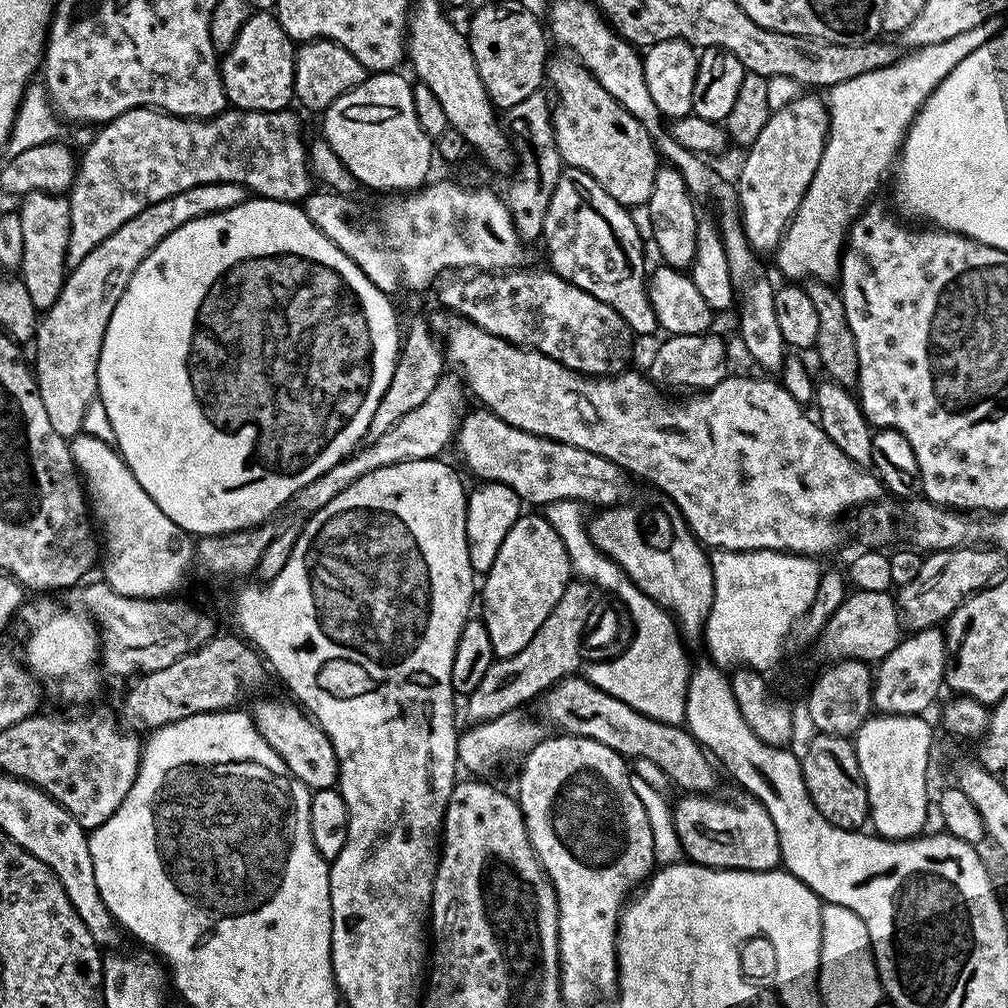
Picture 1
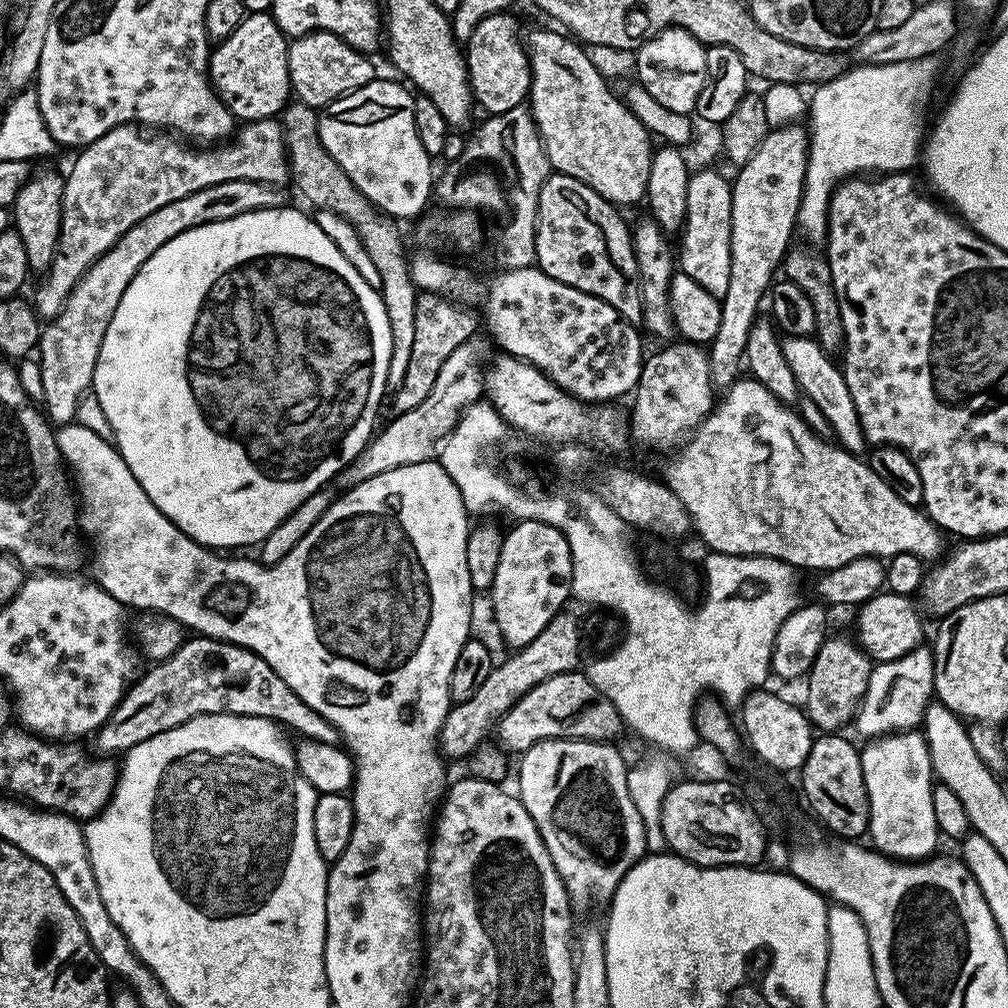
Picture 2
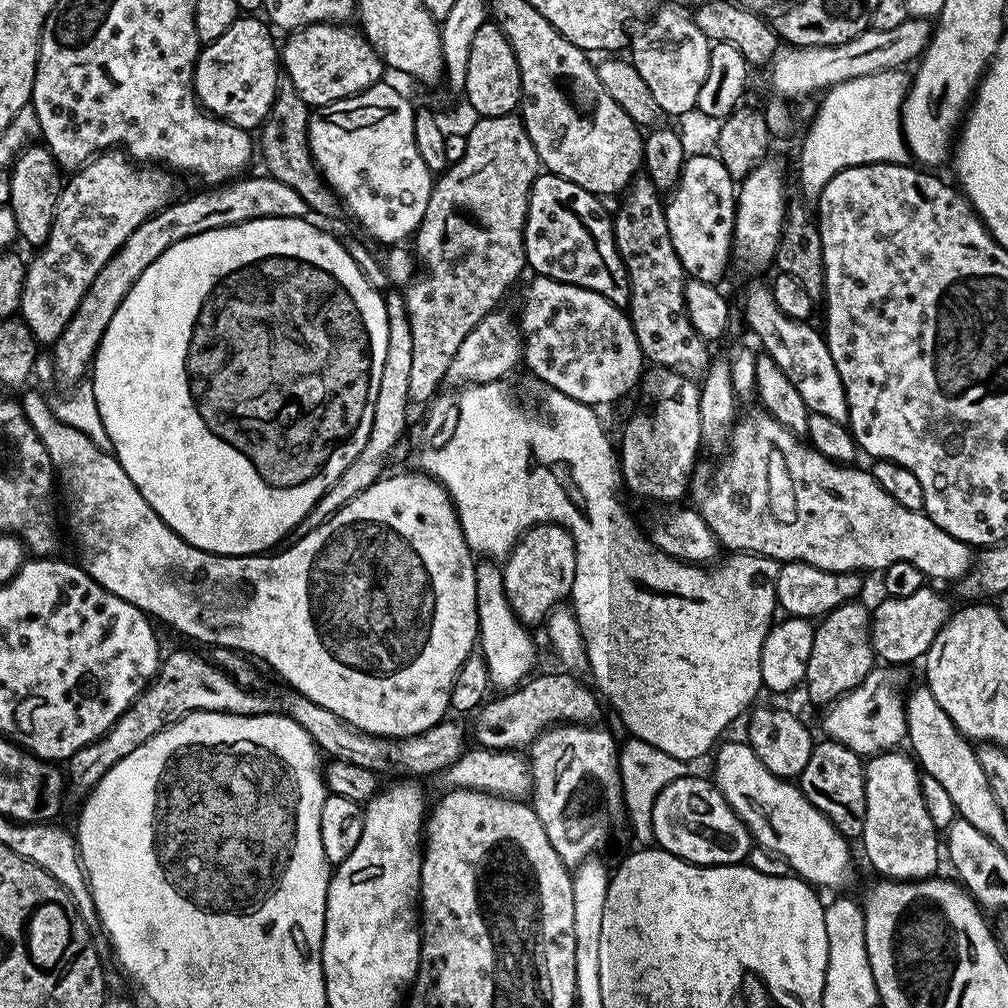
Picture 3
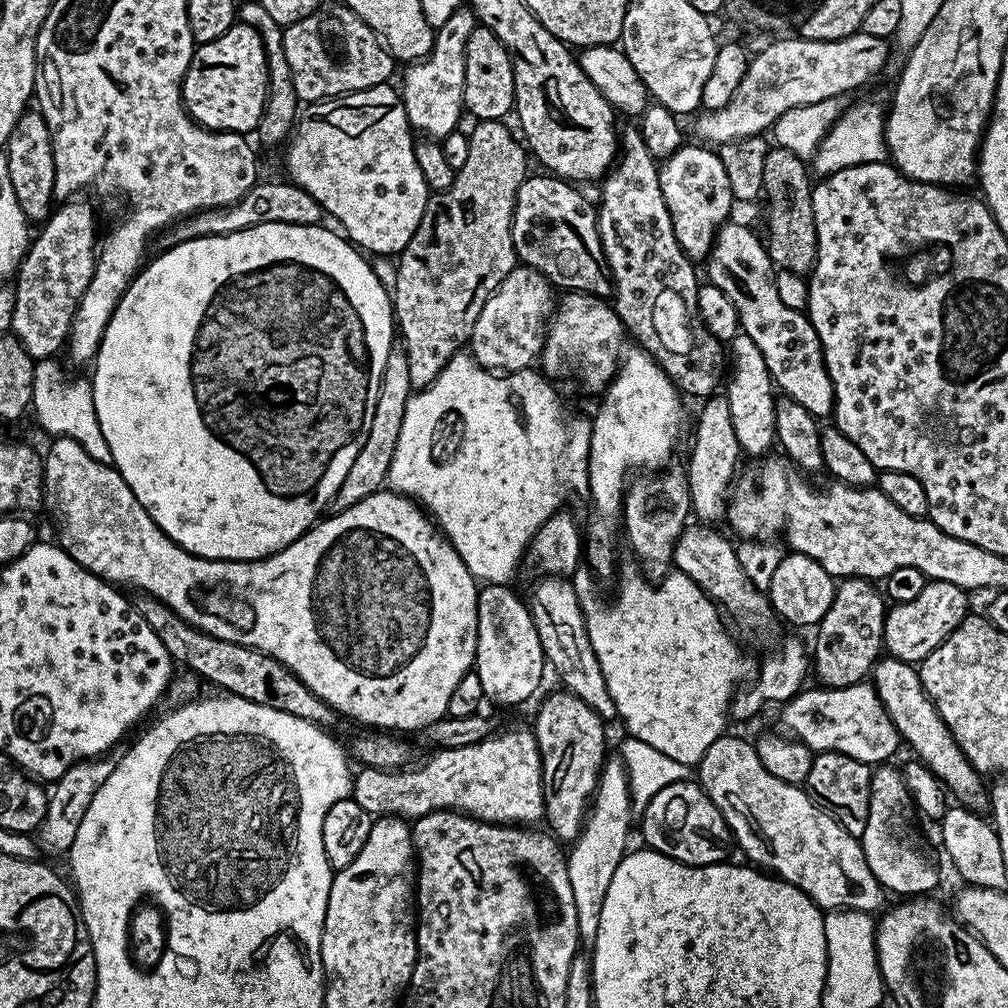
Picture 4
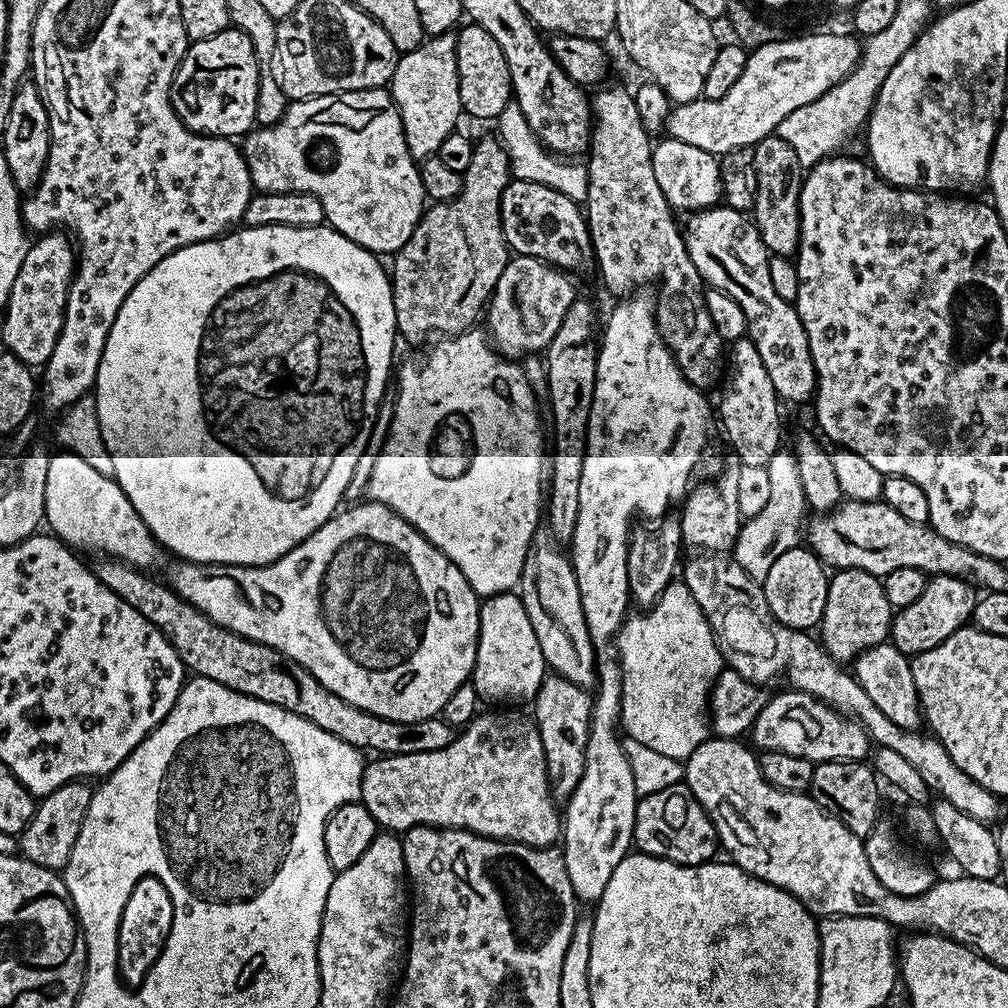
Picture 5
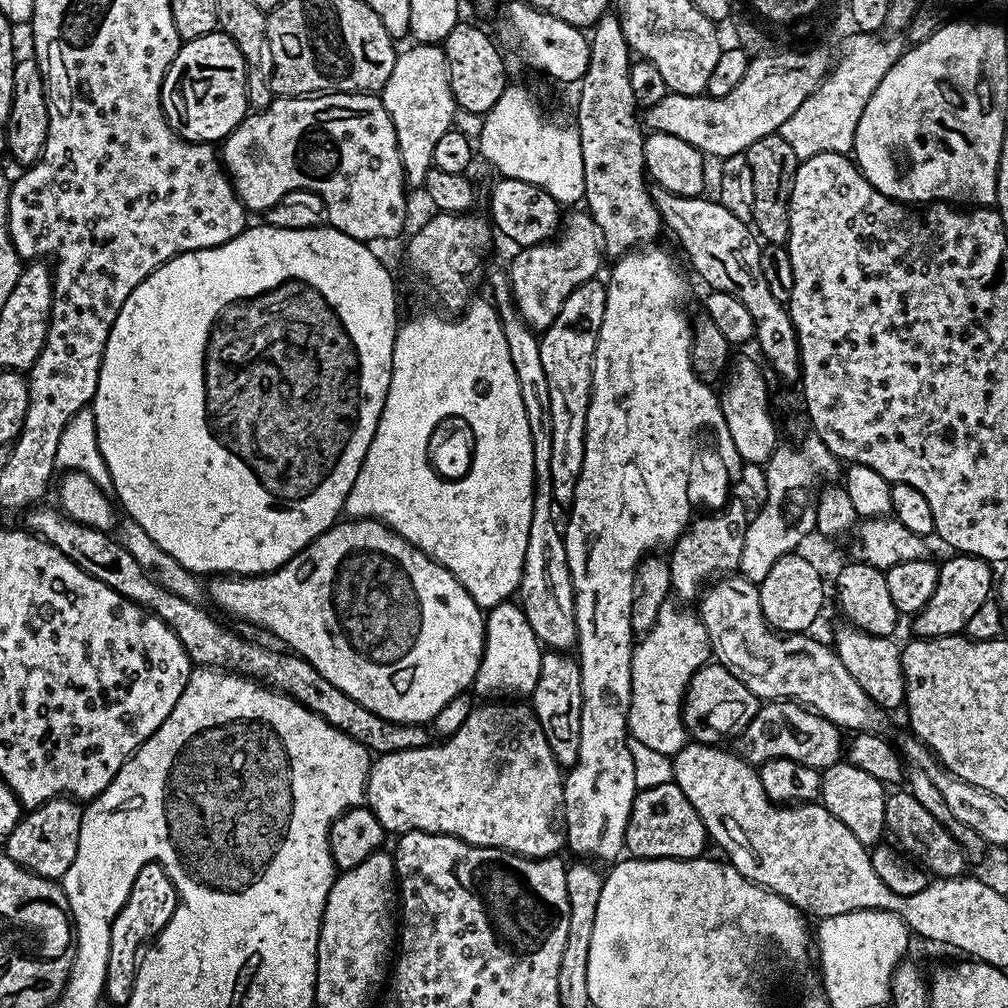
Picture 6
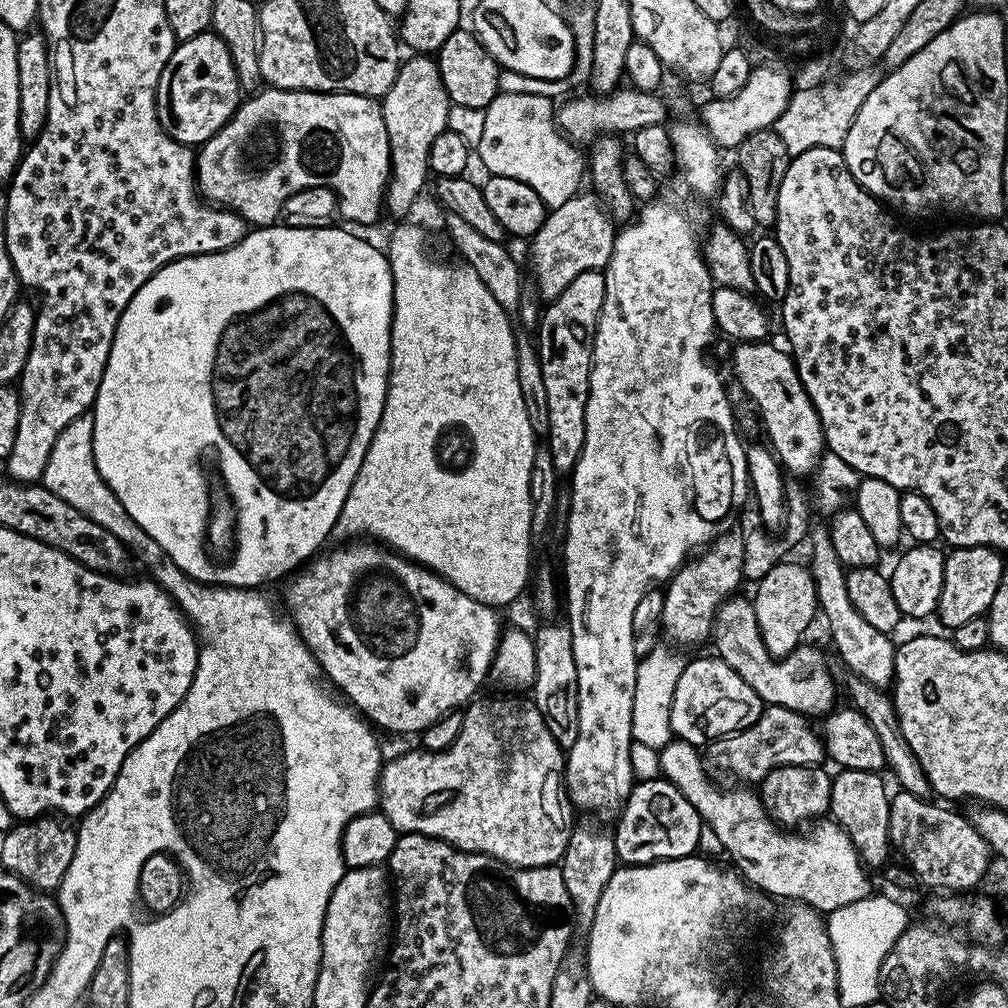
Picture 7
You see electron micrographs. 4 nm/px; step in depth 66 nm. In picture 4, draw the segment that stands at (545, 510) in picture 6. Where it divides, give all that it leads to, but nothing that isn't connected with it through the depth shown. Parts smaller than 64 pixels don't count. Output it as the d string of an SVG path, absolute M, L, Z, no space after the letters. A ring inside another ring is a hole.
M543 577L538 583L532 600L531 615L541 640L545 661L558 672L561 684L572 695L582 698L604 721L604 744L607 749L618 750L628 740L628 728L619 720L617 707L606 688L605 676L598 666L597 656L585 626L583 605L572 583L565 577Z

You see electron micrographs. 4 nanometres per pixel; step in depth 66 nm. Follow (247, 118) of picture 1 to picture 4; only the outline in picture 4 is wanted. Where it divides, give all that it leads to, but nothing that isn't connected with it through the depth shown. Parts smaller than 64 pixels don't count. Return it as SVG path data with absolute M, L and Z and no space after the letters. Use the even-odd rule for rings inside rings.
M84 198L65 200L39 225L40 233L31 237L28 251L20 259L20 267L14 273L14 322L11 335L22 342L26 354L30 354L37 362L47 362L57 355L56 351L65 347L68 331L72 329L72 319L76 313L82 294L86 294L86 286L90 286L90 278L94 274L96 253L98 251L98 232L96 236L96 212Z

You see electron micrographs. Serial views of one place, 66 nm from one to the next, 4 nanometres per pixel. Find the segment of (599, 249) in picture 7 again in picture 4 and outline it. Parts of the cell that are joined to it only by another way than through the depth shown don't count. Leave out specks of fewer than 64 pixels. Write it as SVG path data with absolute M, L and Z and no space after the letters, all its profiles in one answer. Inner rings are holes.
M523 266L510 270L510 274L502 278L498 290L490 294L486 306L482 306L478 322L474 322L470 355L483 368L500 374L532 368L543 350L546 325L554 308L552 292L554 285L538 270Z

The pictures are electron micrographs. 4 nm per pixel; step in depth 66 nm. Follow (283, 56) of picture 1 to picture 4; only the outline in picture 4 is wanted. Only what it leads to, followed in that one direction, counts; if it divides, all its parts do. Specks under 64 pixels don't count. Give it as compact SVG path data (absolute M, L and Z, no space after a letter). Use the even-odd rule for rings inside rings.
M237 22L230 30L226 30L226 34L222 34L222 38L214 38L214 42L199 45L192 53L192 61L184 75L184 85L180 87L180 94L188 115L203 128L210 128L213 132L255 133L264 113L264 103L270 95L268 59L258 30Z

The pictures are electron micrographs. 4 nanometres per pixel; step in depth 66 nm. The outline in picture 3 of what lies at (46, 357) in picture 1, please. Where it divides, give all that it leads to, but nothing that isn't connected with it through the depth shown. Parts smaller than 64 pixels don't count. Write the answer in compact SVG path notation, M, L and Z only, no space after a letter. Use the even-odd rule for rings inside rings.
M267 174L247 176L221 186L207 187L204 190L206 192L200 192L197 196L188 196L185 200L177 199L167 204L156 215L146 218L146 222L142 222L142 226L138 226L134 234L126 238L126 242L112 255L110 262L106 262L98 278L94 278L90 290L84 296L84 301L80 303L80 309L74 314L66 330L62 330L62 334L51 349L52 356L56 359L56 372L60 375L62 383L75 386L85 379L90 361L95 357L96 348L100 345L100 339L104 337L106 326L122 302L122 298L132 289L142 270L146 270L146 266L150 266L154 258L170 250L174 242L182 242L186 238L194 238L194 234L234 226L247 220L304 218L309 215L306 202L293 188Z

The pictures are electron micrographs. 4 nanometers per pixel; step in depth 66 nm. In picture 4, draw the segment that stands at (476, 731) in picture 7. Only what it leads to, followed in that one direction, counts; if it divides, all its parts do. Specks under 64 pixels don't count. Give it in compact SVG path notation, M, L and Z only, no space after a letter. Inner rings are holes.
M512 728L509 732L493 734L484 740L461 748L441 748L425 764L409 766L403 770L361 767L355 773L351 799L362 806L374 818L419 818L441 810L455 810L487 820L489 824L516 826L523 822L528 826L545 819L544 814L544 772L540 769L540 747L535 731L528 728Z

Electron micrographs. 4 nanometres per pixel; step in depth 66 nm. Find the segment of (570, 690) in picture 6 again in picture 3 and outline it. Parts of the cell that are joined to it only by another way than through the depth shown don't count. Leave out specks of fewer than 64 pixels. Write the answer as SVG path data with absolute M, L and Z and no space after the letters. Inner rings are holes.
M579 724L553 726L541 732L540 737L530 745L530 807L544 827L550 846L568 866L583 864L585 860L600 854L596 852L607 846L620 819L626 816L624 791L620 789L618 743L611 737L607 727L596 727Z

